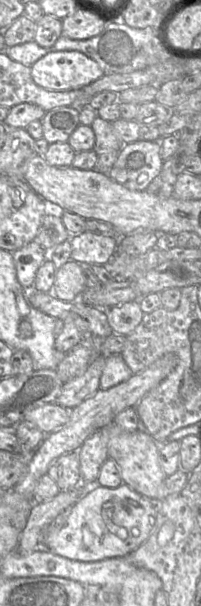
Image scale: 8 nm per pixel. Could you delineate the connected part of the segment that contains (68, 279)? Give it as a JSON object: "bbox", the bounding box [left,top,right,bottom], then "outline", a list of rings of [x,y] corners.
{"bbox":[52,260,87,301],"outline":[[[69,260],[57,269],[52,293],[58,299],[77,301],[87,289],[84,267],[80,263]]]}

